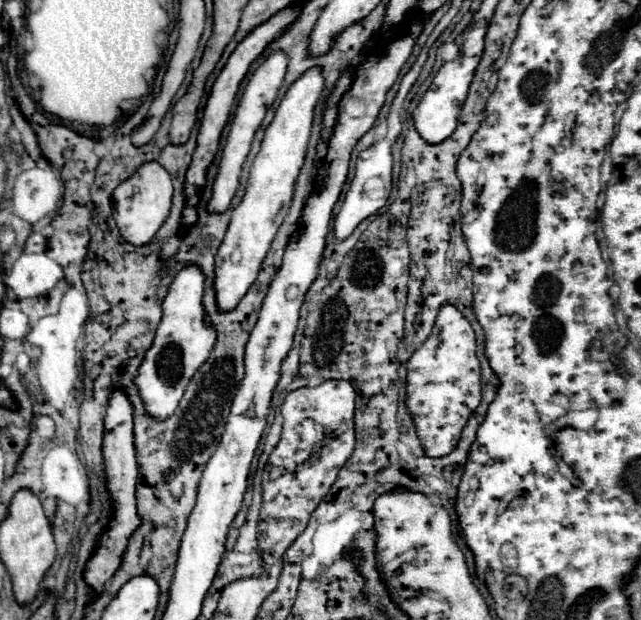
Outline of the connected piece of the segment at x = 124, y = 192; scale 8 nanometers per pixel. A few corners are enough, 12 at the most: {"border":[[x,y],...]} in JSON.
{"border":[[144,163],[112,193],[130,245],[148,245],[170,215],[172,181]]}

